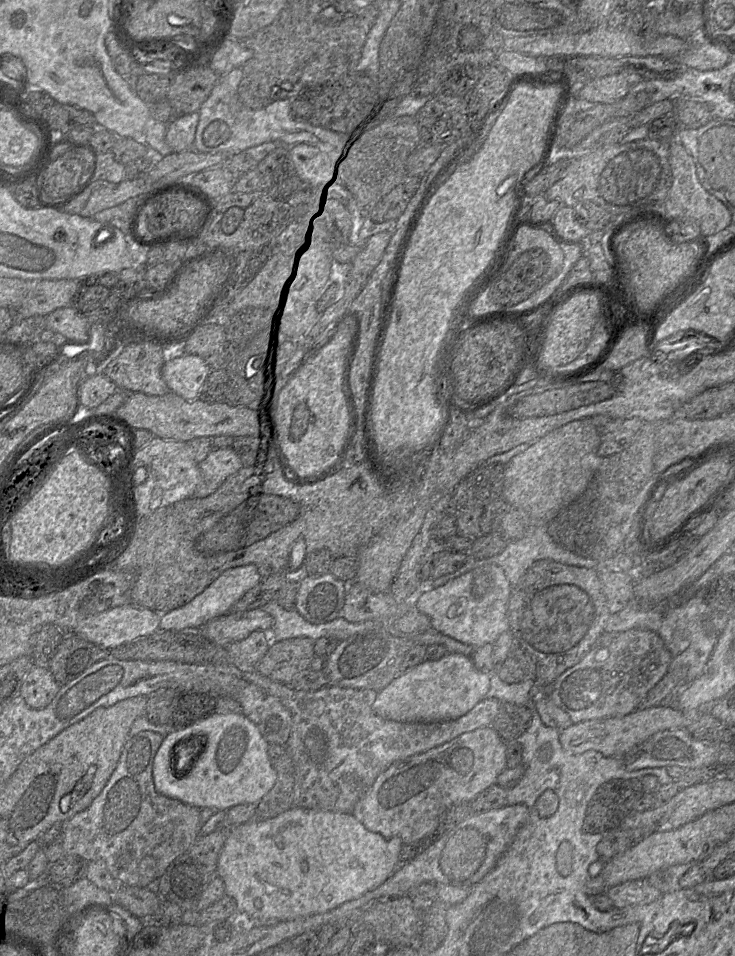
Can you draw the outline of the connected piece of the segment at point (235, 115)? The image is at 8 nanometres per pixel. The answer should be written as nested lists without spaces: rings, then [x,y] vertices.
[[[242,67],[232,69],[220,76],[210,95],[202,103],[198,113],[193,149],[202,153],[235,155],[264,142],[275,142],[290,146],[298,143],[314,145],[328,153],[348,160],[349,134],[332,131],[315,125],[308,119],[297,119],[291,111],[290,99],[275,100],[268,105],[252,109],[242,103],[238,94],[242,79]]]

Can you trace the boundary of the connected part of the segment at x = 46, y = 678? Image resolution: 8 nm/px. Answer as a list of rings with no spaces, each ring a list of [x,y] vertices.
[[[34,666],[22,684],[21,696],[31,708],[42,709],[52,702],[60,686],[49,669]]]

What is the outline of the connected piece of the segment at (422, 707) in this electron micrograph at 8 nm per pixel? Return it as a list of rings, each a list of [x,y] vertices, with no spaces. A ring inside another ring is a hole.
[[[447,653],[435,661],[425,660],[395,677],[378,692],[372,705],[374,713],[397,722],[442,722],[455,720],[468,713],[485,698],[490,687],[491,673],[479,671],[472,658]]]

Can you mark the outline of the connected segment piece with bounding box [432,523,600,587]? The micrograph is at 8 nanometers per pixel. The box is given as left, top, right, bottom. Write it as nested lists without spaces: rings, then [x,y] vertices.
[[[531,523],[527,528],[526,534],[524,535],[523,538],[519,540],[508,541],[505,549],[500,554],[495,555],[491,558],[476,559],[472,556],[466,555],[465,563],[459,570],[434,580],[432,582],[432,586],[433,587],[443,586],[450,580],[470,570],[473,570],[483,565],[491,565],[491,564],[495,564],[504,570],[505,575],[508,581],[510,582],[511,586],[516,585],[519,582],[520,578],[536,561],[544,559],[553,560],[555,562],[565,565],[599,569],[600,564],[597,561],[590,558],[581,557],[558,546],[547,533],[546,524],[547,523]]]

